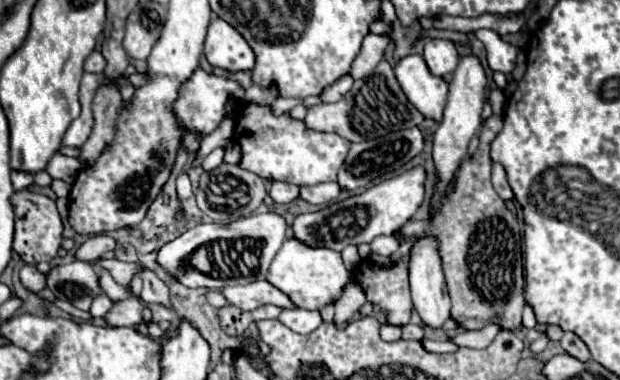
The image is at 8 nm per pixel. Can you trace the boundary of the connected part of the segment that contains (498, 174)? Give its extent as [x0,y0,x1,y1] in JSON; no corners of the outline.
[493,163,513,199]

